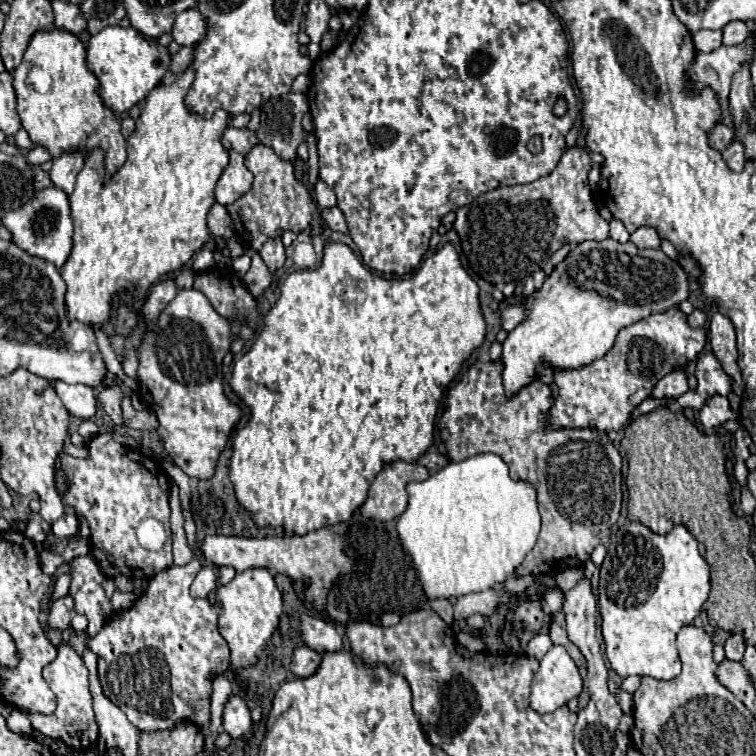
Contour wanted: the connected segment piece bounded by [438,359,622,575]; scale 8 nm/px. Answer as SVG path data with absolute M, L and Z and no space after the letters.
M502 359L496 361L476 361L468 367L462 379L450 387L446 395L446 409L440 417L440 435L448 451L450 461L462 461L462 457L472 457L474 453L498 453L502 461L510 467L510 477L526 477L538 491L538 509L542 515L542 531L538 543L526 555L524 563L516 569L518 575L556 575L568 567L580 567L590 559L592 549L598 543L608 543L610 527L618 521L622 503L622 457L606 433L596 429L560 429L546 431L544 413L552 405L552 391L540 379L534 379L516 395L508 397L502 385Z

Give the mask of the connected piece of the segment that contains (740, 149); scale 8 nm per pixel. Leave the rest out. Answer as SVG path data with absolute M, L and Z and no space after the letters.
M734 139L724 151L722 151L722 157L726 161L726 165L732 169L732 171L742 171L744 163L746 163L746 155L744 155L744 145Z

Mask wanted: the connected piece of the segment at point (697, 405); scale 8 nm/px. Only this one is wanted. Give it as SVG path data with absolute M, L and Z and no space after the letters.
M712 351L704 353L698 363L696 363L696 379L698 379L698 387L694 391L690 391L688 395L682 395L678 399L680 407L690 407L690 409L702 409L702 405L714 397L714 395L722 395L726 397L730 393L730 377L724 373L720 361L716 359L716 355Z

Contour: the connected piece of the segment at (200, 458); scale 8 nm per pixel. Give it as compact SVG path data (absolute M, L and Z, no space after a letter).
M180 289L170 305L162 311L156 327L146 333L138 349L140 397L144 405L158 417L160 425L156 431L164 441L164 449L188 477L206 479L214 475L218 455L226 447L226 441L242 415L242 411L228 401L222 387L222 359L230 351L230 343L230 323L214 311L206 295L196 289Z

